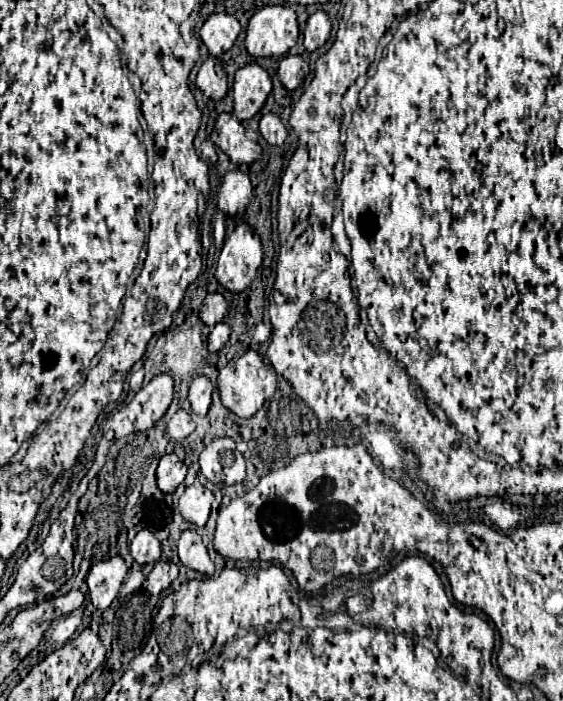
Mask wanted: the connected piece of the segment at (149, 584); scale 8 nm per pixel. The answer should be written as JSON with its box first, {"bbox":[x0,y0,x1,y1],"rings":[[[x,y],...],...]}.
{"bbox":[145,562,179,596],"rings":[[[157,562],[155,568],[149,572],[145,588],[153,594],[159,596],[163,590],[167,590],[171,586],[171,582],[177,578],[179,570],[173,562]]]}

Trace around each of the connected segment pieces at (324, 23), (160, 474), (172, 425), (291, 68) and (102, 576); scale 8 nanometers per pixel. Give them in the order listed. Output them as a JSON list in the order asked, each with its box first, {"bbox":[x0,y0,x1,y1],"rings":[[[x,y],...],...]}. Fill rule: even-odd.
[{"bbox":[303,10,331,52],"rings":[[[317,10],[315,14],[311,14],[309,20],[307,20],[305,40],[303,40],[307,52],[313,52],[315,48],[323,46],[327,42],[329,34],[331,34],[331,20],[329,20],[329,16],[323,10]]]},{"bbox":[157,454,187,492],"rings":[[[163,454],[157,466],[157,484],[161,492],[173,492],[187,474],[187,466],[183,460],[177,458],[177,454]]]},{"bbox":[165,410,195,440],"rings":[[[177,410],[177,412],[173,414],[173,418],[167,422],[167,428],[165,428],[165,432],[167,432],[173,440],[183,440],[183,438],[189,436],[193,430],[195,430],[195,422],[193,422],[191,414],[185,412],[185,410]]]},{"bbox":[279,56,309,90],"rings":[[[285,56],[279,62],[279,80],[287,90],[295,90],[303,84],[305,76],[309,74],[309,64],[303,56]]]},{"bbox":[87,556,127,610],"rings":[[[115,556],[105,562],[97,562],[89,574],[87,574],[87,584],[89,584],[89,594],[91,602],[97,610],[107,610],[111,602],[115,600],[123,580],[127,574],[127,566],[121,556]]]}]

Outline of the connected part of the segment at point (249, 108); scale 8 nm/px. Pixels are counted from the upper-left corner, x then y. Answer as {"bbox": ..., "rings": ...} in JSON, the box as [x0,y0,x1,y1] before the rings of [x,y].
{"bbox":[233,62,271,122],"rings":[[[251,62],[235,72],[233,82],[233,114],[247,122],[251,120],[265,104],[271,94],[271,76],[265,68]]]}

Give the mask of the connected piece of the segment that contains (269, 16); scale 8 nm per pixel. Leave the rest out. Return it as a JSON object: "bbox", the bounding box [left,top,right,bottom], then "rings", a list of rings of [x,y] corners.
{"bbox":[247,6,299,58],"rings":[[[265,6],[257,10],[247,26],[247,52],[251,56],[279,58],[295,46],[299,36],[297,14],[289,6]]]}

